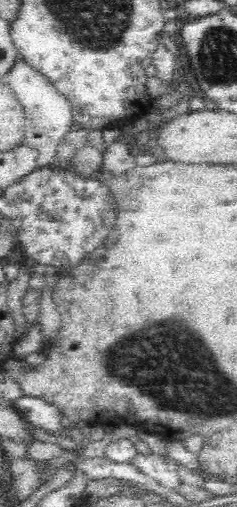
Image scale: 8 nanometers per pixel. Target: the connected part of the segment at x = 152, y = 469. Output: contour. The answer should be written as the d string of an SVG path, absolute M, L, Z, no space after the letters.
M152 453L149 457L137 454L131 459L133 464L139 466L142 473L155 480L161 487L170 490L181 487L181 477L179 476L178 464L171 456Z

